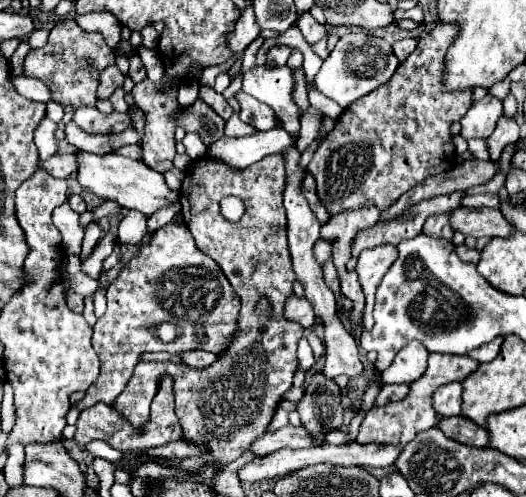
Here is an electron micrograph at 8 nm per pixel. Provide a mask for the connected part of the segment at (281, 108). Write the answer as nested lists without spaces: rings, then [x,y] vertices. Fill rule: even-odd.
[[[263,64],[237,72],[235,76],[241,76],[243,92],[271,106],[275,114],[283,116],[283,128],[291,130],[291,134],[299,134],[299,108],[291,98],[295,80],[289,66],[269,68]]]

